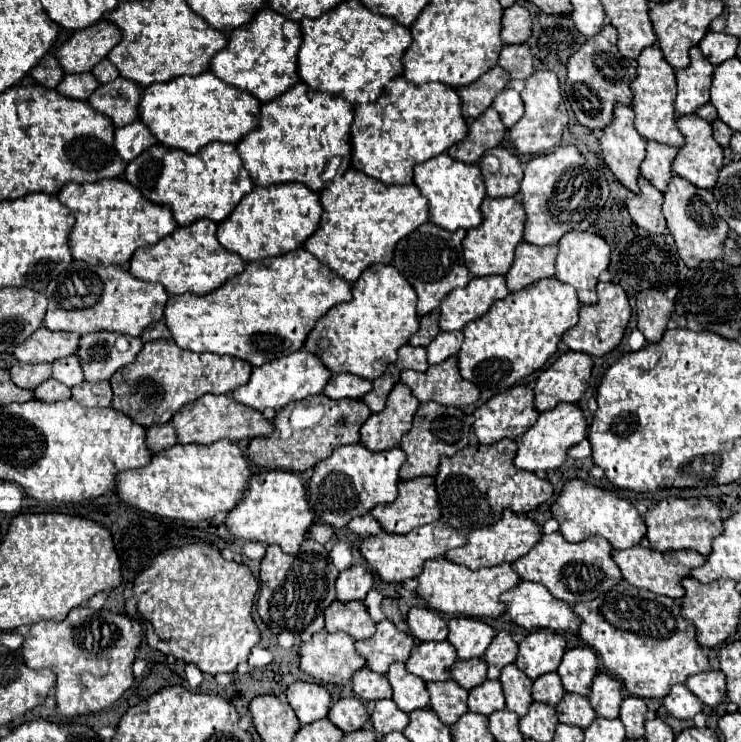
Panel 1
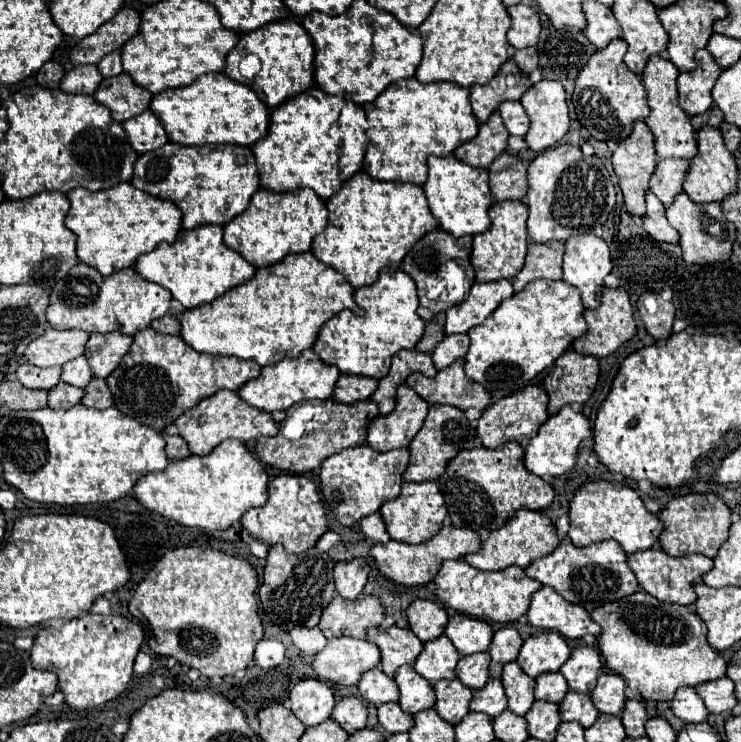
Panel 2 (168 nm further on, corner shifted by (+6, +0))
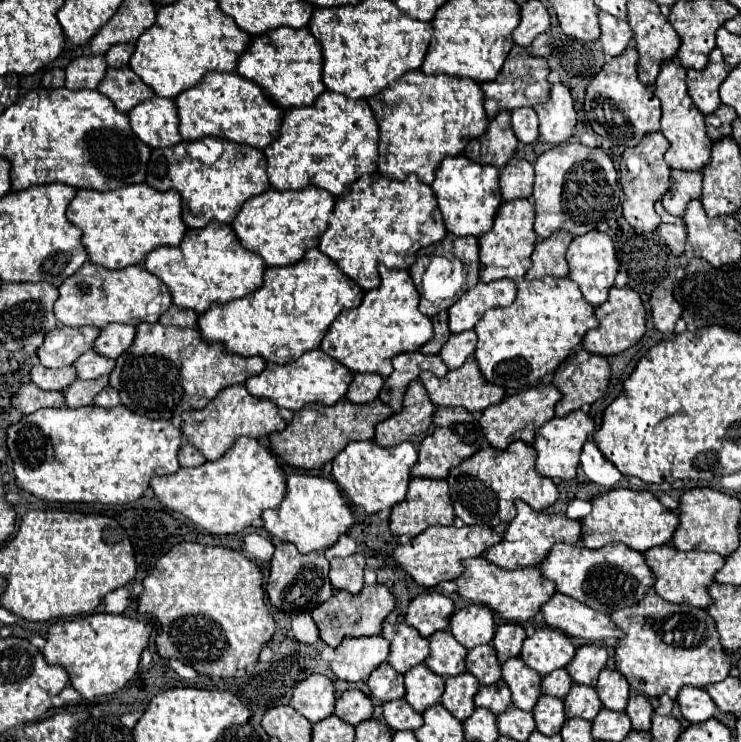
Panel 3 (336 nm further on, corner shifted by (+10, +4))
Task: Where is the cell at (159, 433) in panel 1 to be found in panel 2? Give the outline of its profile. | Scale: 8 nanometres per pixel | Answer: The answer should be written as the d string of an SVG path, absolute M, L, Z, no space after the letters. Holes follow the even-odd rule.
M165 434L165 442L167 442L165 450L167 450L169 460L181 460L181 458L191 456L191 450L189 450L187 442L181 436L167 436Z

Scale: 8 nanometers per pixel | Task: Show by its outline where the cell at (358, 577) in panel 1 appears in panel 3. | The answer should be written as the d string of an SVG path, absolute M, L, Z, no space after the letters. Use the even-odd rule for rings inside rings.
M351 554L349 558L333 558L329 580L337 590L359 594L359 590L363 588L363 570L365 570L363 554Z

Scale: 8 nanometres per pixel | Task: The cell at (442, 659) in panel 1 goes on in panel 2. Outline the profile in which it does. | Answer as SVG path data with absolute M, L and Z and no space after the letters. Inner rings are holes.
M443 634L435 640L429 640L415 660L413 668L427 678L429 682L437 680L453 680L455 678L455 666L459 662L459 652L453 646L453 642Z

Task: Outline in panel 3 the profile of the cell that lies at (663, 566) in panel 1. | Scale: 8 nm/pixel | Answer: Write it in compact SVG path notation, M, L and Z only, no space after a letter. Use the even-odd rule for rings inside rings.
M669 544L649 548L647 552L643 552L643 556L655 576L653 590L661 598L675 602L675 604L689 604L697 608L705 608L711 604L707 586L713 582L713 574L725 564L725 558L721 562L721 556L715 552L679 552Z

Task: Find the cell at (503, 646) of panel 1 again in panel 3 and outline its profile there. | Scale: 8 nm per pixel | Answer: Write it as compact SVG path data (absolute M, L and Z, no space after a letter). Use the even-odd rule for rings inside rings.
M513 622L499 624L495 630L495 636L491 640L491 644L497 650L497 660L503 664L509 658L519 656L523 640L525 640L525 630L519 624L513 624Z

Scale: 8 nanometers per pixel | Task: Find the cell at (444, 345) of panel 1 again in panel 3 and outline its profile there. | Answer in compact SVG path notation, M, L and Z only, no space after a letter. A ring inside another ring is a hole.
M467 330L465 334L451 334L439 356L443 358L447 368L453 370L459 368L475 352L475 344L477 336L473 330Z

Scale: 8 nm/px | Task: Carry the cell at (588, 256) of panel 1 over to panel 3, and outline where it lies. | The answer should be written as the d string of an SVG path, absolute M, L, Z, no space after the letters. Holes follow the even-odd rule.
M597 230L587 232L583 236L575 236L567 250L567 264L569 264L569 278L579 284L583 298L593 306L603 304L607 300L607 292L613 286L613 280L619 268L613 240L607 234L601 234Z

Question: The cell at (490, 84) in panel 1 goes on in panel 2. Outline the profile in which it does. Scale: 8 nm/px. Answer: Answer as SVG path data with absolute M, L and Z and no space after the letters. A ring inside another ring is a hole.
M507 60L499 74L485 86L473 86L471 88L471 106L473 106L473 114L477 116L477 120L487 122L489 116L499 108L501 102L507 100L521 100L521 96L525 94L525 90L531 88L531 82L527 80L527 74L521 72L521 68L513 62ZM515 76L517 84L509 86L507 80Z

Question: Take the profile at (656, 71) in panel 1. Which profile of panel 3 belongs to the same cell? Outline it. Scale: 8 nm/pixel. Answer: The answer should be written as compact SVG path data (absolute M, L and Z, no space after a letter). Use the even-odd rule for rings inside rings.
M673 60L661 62L659 76L655 80L655 94L661 100L661 134L671 142L669 150L665 152L665 162L671 168L681 170L701 170L709 162L711 154L711 138L705 134L705 122L703 114L693 106L687 86L685 86L685 68L681 64L675 64Z

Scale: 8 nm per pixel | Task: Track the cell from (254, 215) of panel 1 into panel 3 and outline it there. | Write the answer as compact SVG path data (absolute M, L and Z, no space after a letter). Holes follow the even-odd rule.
M307 186L295 192L279 192L275 188L269 188L243 204L231 228L235 230L241 246L261 256L267 266L289 266L295 264L307 248L317 248L319 236L327 228L331 210L333 196L323 188Z

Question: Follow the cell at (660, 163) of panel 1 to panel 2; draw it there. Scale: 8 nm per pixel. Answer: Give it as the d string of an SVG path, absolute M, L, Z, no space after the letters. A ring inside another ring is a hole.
M681 158L659 160L657 174L653 174L653 182L651 182L651 192L665 206L671 206L675 196L683 192L683 180L687 172L689 172L689 162Z

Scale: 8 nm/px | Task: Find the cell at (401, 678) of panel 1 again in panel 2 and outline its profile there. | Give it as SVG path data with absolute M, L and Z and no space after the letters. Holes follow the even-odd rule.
M401 666L397 670L395 680L401 690L401 708L409 714L417 714L421 710L435 706L435 690L429 680L419 676L413 666Z

